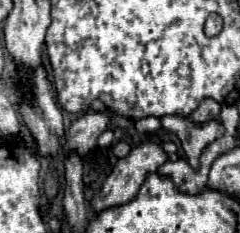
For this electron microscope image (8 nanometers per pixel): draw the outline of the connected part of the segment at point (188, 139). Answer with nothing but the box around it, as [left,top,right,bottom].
[162,115,224,169]

